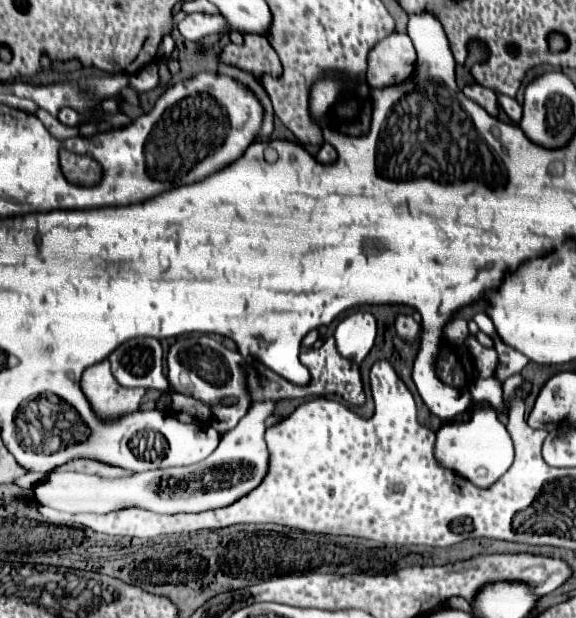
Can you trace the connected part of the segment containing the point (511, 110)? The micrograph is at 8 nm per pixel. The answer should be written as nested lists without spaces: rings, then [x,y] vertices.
[[[496,93],[498,104],[515,123],[519,123],[519,119],[521,119],[521,105],[517,103],[516,99],[511,99],[511,97],[507,97],[507,95],[501,95],[501,93]]]

